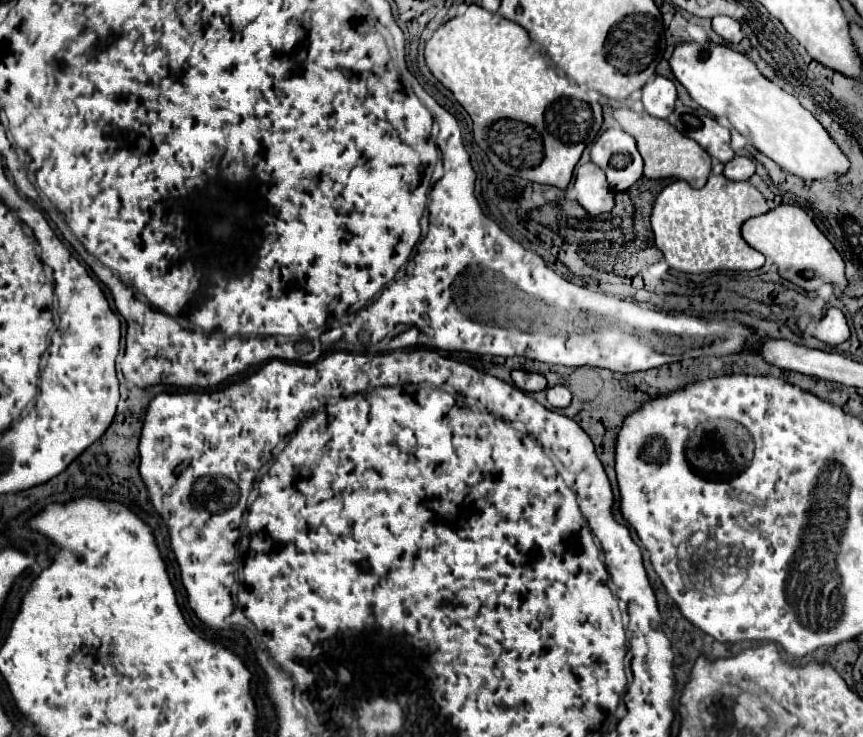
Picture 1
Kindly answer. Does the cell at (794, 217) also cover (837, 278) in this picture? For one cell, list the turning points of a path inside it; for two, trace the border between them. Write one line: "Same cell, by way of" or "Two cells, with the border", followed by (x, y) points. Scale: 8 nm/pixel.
Same cell, by way of (816, 244)

